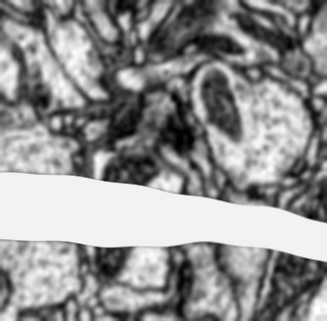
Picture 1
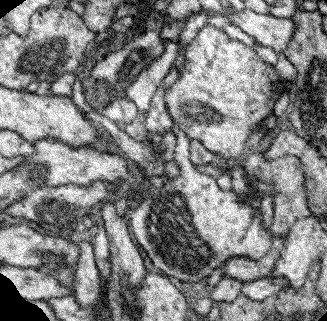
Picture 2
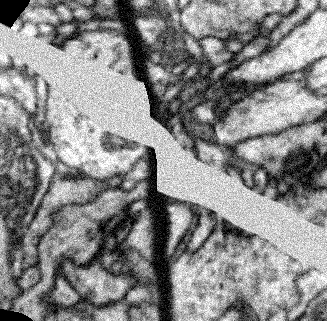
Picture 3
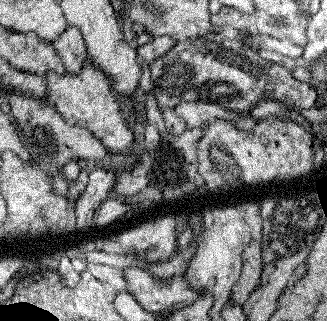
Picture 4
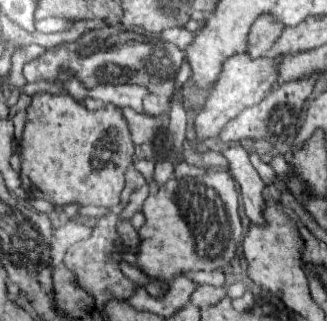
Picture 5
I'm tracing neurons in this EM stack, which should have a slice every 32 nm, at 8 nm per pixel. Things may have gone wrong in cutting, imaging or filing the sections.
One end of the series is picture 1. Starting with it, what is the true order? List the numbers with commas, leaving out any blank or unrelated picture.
1, 3, 4, 5, 2

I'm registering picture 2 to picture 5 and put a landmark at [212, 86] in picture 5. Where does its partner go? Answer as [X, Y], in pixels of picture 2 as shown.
[76, 143]

